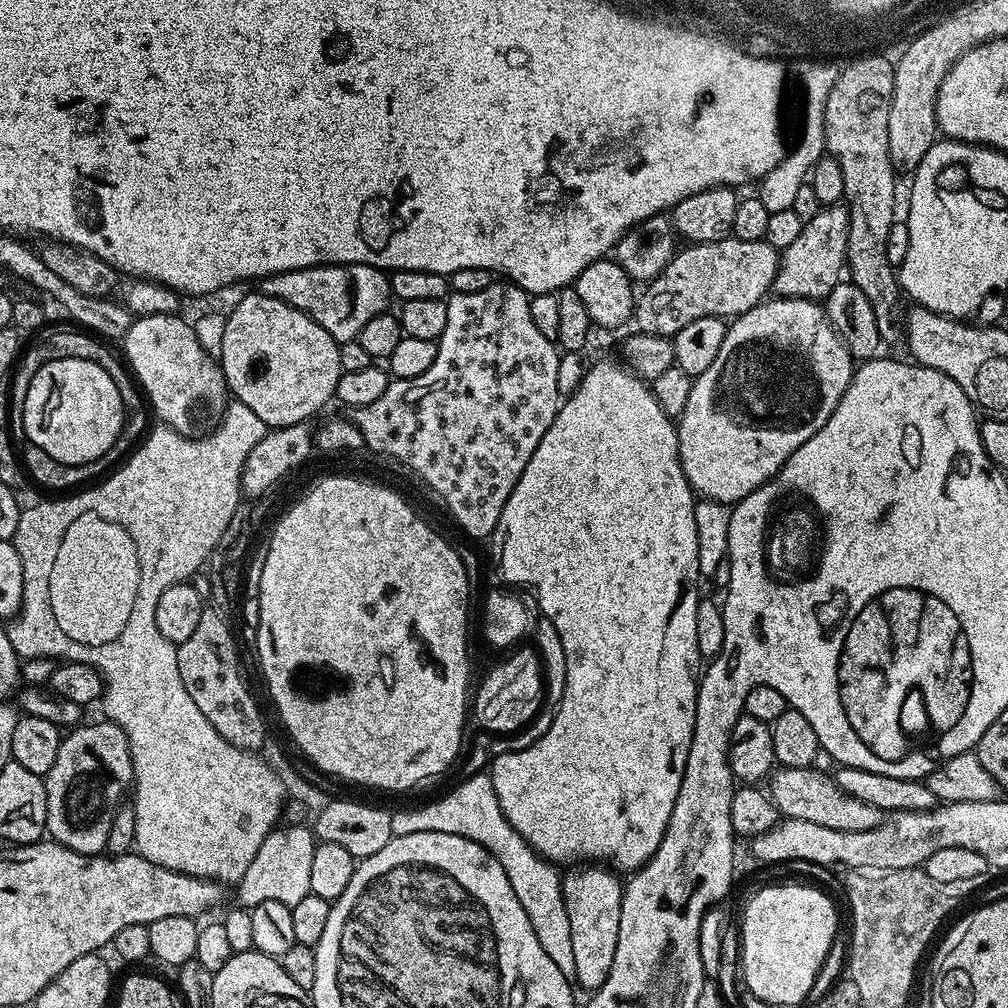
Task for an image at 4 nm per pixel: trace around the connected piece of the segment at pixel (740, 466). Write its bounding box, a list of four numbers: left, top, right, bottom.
[676,298,853,506]

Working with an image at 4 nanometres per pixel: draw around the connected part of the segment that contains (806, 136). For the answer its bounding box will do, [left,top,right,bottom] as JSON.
[758,58,841,212]

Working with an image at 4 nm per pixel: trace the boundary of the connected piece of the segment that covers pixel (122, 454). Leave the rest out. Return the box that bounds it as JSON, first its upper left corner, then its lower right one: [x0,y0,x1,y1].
[22,334,150,490]

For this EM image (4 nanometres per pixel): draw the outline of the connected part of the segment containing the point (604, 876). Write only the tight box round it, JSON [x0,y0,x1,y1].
[561,864,623,992]

